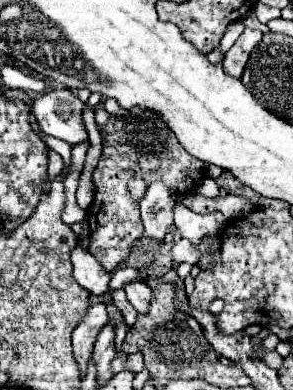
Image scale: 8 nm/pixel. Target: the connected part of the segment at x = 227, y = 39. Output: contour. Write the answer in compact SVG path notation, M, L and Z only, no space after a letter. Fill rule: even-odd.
M234 21L234 25L230 25L230 29L226 29L226 33L222 37L222 49L228 49L230 45L234 45L234 41L242 35L242 31L244 31L244 23Z

